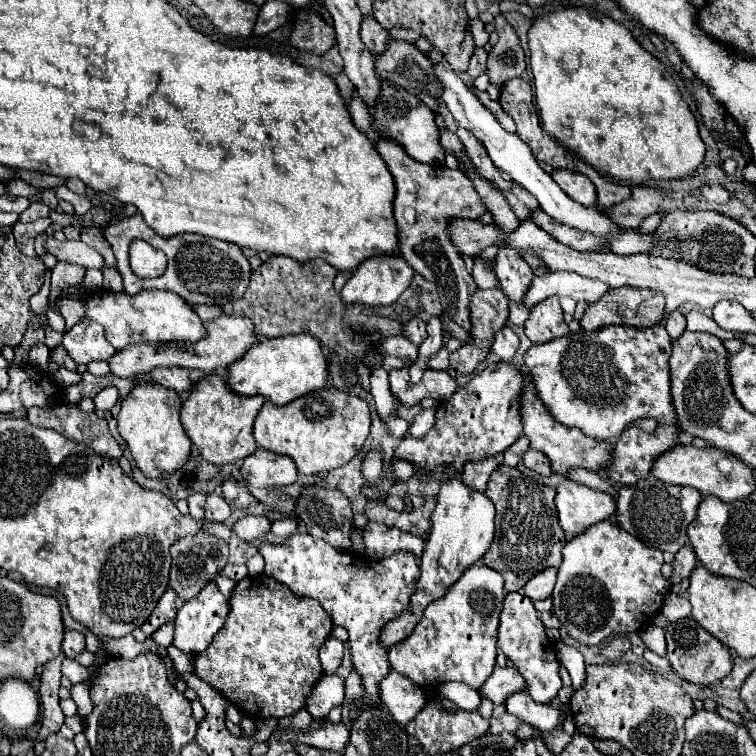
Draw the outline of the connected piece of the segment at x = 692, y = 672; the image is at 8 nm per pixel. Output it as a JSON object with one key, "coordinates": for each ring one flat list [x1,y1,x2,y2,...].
{"coordinates":[[691,616,667,624,665,626,665,638,667,638,667,660,671,662,673,670,681,678,685,678,693,684,701,684,701,686,717,684,733,668,729,648,725,644,721,644,715,636,711,636,705,628,701,628]]}

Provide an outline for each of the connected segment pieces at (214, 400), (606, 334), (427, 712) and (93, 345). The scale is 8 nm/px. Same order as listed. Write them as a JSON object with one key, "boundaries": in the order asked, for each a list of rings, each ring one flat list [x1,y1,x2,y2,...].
{"boundaries":[[[211,374,193,386,189,398,183,402,179,418,185,428,185,434,191,438,193,446,199,450,203,460,223,466,239,462,257,450,253,438,253,420,263,402,265,402,263,396,247,398,235,394,225,382,225,378]],[[661,324,649,328,635,326,609,326,597,332,579,330,575,334,561,336,549,344,533,344,525,354,525,364,531,370,539,398,549,408,551,416,565,424,581,428,595,440,615,440,631,422,639,418,653,418,657,424,677,426,677,412,671,396,669,376,671,336]],[[429,700,429,704,417,714,417,718,409,722,407,732,411,736,415,736,429,754,447,754,447,752,455,752,463,744,469,744,471,740,487,734,489,720,485,720,479,712,465,712,465,710,449,712,441,706,439,700]],[[89,318,79,320,69,330,69,334,63,336,63,346,77,364,87,364,93,360,109,360,115,354,113,346,105,340,103,328]]]}

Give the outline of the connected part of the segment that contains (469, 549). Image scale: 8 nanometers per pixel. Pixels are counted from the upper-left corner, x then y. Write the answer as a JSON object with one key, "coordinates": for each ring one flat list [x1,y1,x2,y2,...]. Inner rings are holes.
{"coordinates":[[457,472,453,478,441,484,437,506,431,516,431,532,425,542,425,550,421,556,421,578,417,582,417,590,413,594,413,604,405,612,405,616,399,616,397,620,389,622,383,632,381,640,385,646,393,646,401,640,405,640,413,628,419,624,423,610,437,598,441,598,453,582,459,580,459,576,477,560,483,558,489,544,495,536,495,504,485,496,485,492,479,492,471,486,467,486,461,480,461,472]]}

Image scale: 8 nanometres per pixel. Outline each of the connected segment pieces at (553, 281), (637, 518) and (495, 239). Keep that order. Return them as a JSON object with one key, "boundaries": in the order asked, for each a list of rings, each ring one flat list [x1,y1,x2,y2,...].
{"boundaries":[[[549,272,545,276,533,278,529,290,523,296,523,306,533,308,535,304,553,298,553,296,569,296,573,300,585,300,595,302,609,290,607,284,601,284,599,280,589,280,571,272]],[[647,476,645,480,639,480,633,486,621,486,617,494,617,522,621,528,625,528,629,534,639,538,643,544,649,544,651,548,659,548,661,552,677,552,687,544,687,526,695,520,697,508,701,504,701,494,693,488,685,486,671,486,655,476]],[[449,220,447,234,451,244,461,252,461,254,481,254,489,244,499,244,503,236,497,232,493,224,481,224,477,220]]]}

